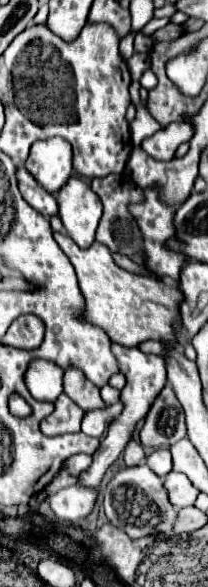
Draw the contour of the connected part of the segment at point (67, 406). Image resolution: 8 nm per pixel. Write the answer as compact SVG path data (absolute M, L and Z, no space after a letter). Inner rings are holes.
M60 395L54 405L56 405L54 413L40 423L42 433L47 436L80 433L84 411L76 407L76 403L68 399L68 395Z

